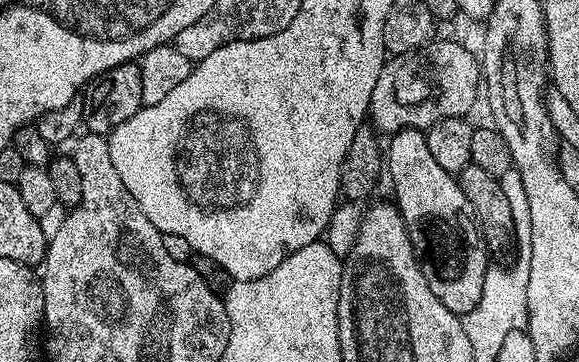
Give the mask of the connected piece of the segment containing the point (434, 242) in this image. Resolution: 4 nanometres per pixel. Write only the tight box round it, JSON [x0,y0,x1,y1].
[387,128,491,314]

